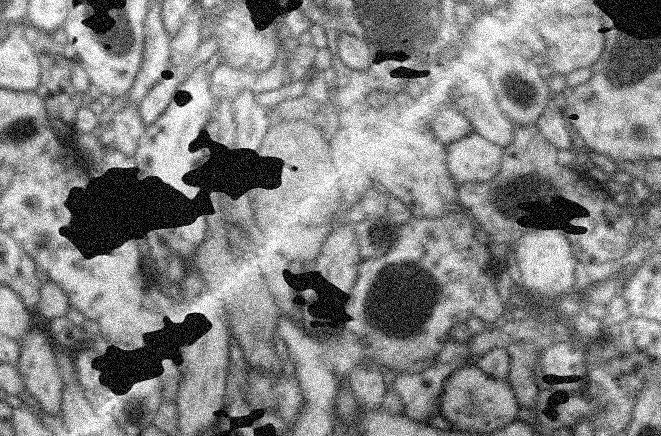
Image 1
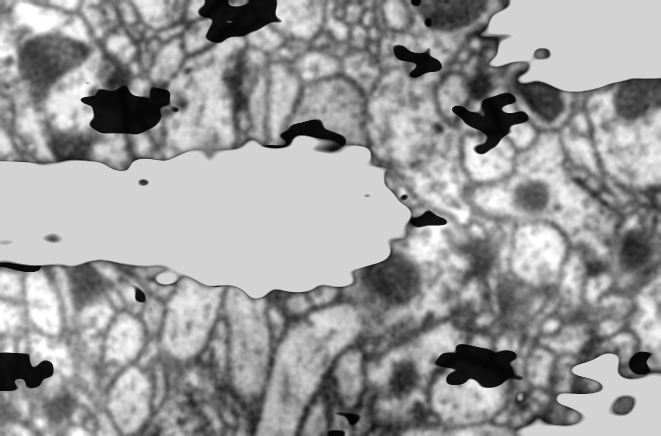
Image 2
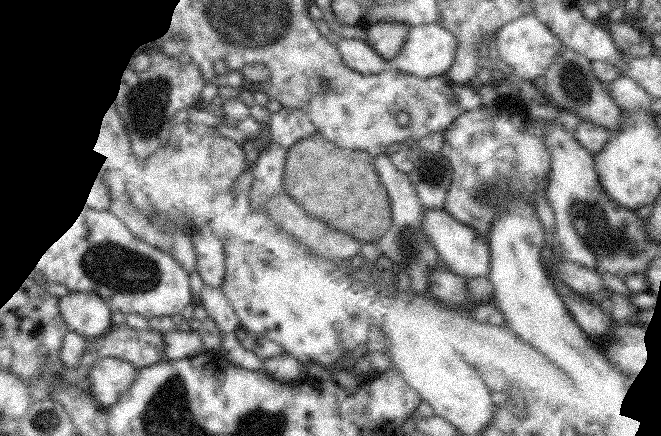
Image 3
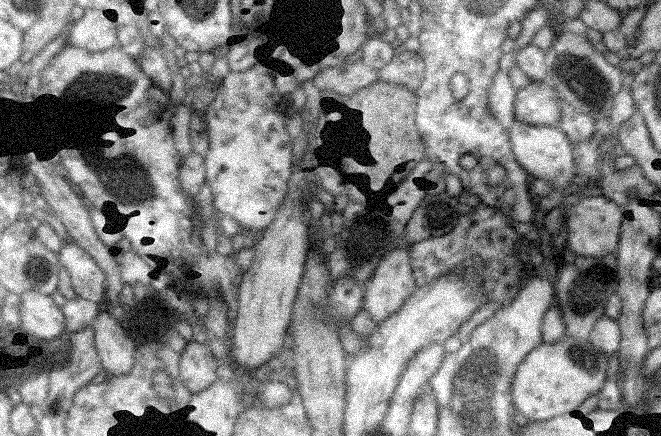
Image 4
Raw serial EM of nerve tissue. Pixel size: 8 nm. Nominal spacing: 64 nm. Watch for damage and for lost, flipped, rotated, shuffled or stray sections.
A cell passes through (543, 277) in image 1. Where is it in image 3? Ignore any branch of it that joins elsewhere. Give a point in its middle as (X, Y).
(527, 43)

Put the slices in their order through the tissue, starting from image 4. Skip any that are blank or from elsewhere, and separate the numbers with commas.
4, 3, 2, 1

